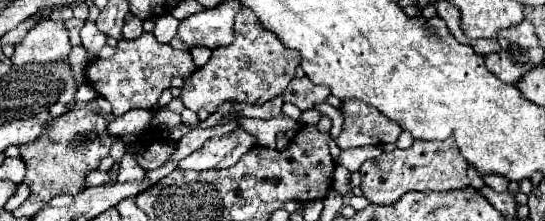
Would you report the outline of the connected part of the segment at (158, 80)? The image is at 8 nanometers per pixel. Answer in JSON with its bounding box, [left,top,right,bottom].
[85,32,195,116]

